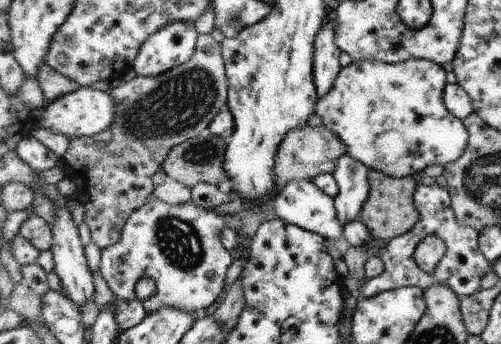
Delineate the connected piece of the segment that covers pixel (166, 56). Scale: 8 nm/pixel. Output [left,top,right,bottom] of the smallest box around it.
[134,21,200,77]

